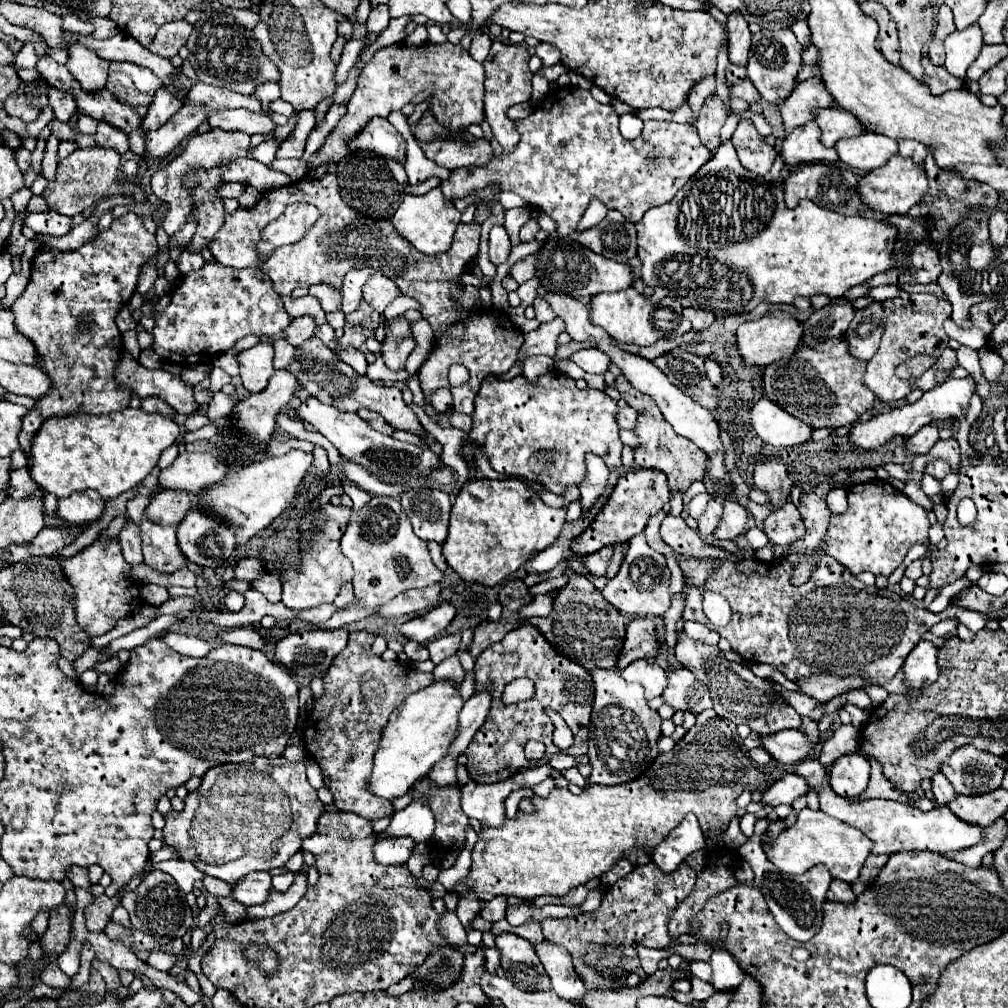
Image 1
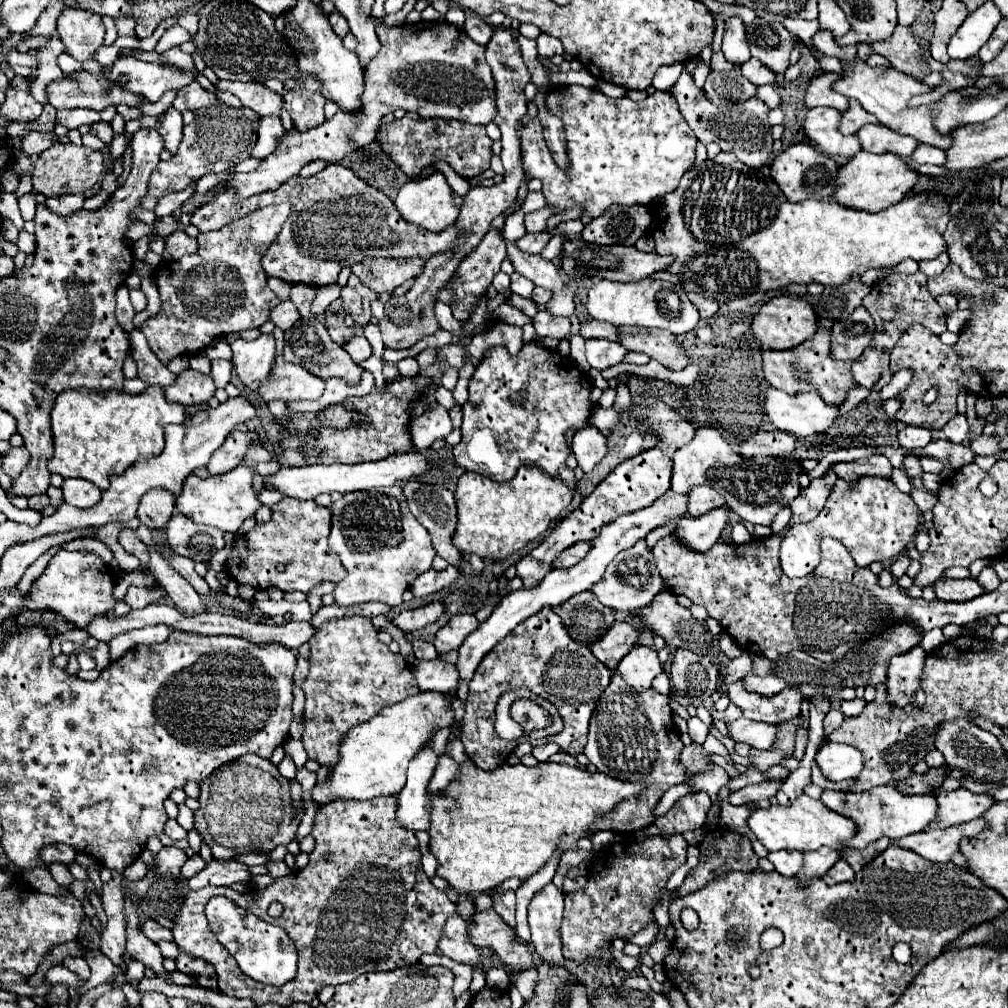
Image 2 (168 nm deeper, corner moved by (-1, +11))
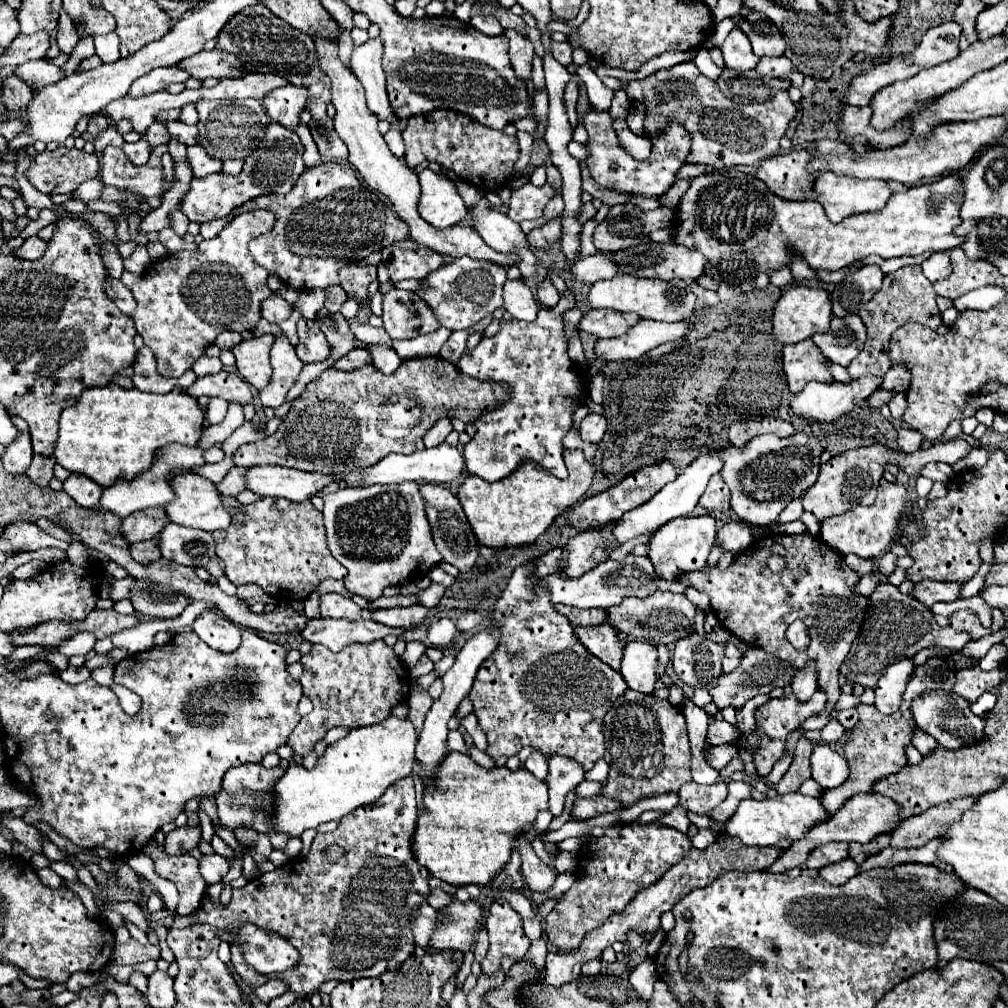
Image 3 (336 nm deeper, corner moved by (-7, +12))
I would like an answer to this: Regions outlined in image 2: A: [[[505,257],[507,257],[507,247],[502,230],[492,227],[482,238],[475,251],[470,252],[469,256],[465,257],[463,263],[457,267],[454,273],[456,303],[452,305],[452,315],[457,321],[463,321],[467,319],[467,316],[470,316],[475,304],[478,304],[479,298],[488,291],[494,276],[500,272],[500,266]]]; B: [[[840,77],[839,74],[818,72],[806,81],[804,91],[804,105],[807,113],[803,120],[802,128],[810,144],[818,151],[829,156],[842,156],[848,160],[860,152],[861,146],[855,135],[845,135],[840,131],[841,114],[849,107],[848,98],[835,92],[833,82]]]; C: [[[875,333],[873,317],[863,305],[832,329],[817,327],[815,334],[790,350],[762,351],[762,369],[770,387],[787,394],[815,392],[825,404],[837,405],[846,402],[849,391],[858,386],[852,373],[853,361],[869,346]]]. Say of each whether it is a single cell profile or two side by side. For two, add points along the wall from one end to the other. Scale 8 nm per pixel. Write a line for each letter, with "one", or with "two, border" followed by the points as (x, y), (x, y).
A: one
B: two, border (808, 109), (815, 106), (828, 106), (834, 107), (841, 113)
C: two, border (831, 330), (830, 354), (836, 359), (850, 359), (852, 361)

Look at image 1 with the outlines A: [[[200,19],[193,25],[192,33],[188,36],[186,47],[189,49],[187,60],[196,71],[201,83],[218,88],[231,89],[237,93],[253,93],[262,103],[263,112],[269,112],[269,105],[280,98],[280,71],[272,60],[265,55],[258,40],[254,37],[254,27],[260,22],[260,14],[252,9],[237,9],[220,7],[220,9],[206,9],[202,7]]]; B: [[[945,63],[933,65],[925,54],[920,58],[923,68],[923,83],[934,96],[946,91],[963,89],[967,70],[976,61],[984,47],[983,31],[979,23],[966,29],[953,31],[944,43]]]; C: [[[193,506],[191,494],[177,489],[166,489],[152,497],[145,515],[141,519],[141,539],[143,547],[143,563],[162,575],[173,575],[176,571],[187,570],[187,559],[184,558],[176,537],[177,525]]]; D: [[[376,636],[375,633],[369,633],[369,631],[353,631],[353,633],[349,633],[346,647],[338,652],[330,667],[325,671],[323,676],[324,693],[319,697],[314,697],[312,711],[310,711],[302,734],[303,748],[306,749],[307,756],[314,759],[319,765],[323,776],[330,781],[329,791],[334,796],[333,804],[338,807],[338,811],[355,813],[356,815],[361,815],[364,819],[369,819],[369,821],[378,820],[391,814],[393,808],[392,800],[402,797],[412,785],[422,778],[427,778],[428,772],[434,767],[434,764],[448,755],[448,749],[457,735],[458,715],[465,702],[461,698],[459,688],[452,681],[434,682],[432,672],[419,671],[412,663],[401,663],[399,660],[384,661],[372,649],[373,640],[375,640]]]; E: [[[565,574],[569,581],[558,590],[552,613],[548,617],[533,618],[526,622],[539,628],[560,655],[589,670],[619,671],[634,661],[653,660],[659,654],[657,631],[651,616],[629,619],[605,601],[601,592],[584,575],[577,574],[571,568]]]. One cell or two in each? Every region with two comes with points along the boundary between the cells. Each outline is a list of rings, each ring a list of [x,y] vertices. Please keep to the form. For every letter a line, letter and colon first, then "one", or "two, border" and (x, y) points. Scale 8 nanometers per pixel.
A: two, border (278, 84), (264, 81), (254, 89), (254, 93)
B: two, border (943, 65), (950, 73), (963, 80)
C: two, border (144, 516), (161, 525), (176, 526)
D: two, border (433, 682), (410, 694), (389, 715), (380, 731), (365, 788), (370, 793), (391, 800)
E: two, border (628, 618), (625, 625), (623, 643), (616, 659), (616, 665), (619, 669)

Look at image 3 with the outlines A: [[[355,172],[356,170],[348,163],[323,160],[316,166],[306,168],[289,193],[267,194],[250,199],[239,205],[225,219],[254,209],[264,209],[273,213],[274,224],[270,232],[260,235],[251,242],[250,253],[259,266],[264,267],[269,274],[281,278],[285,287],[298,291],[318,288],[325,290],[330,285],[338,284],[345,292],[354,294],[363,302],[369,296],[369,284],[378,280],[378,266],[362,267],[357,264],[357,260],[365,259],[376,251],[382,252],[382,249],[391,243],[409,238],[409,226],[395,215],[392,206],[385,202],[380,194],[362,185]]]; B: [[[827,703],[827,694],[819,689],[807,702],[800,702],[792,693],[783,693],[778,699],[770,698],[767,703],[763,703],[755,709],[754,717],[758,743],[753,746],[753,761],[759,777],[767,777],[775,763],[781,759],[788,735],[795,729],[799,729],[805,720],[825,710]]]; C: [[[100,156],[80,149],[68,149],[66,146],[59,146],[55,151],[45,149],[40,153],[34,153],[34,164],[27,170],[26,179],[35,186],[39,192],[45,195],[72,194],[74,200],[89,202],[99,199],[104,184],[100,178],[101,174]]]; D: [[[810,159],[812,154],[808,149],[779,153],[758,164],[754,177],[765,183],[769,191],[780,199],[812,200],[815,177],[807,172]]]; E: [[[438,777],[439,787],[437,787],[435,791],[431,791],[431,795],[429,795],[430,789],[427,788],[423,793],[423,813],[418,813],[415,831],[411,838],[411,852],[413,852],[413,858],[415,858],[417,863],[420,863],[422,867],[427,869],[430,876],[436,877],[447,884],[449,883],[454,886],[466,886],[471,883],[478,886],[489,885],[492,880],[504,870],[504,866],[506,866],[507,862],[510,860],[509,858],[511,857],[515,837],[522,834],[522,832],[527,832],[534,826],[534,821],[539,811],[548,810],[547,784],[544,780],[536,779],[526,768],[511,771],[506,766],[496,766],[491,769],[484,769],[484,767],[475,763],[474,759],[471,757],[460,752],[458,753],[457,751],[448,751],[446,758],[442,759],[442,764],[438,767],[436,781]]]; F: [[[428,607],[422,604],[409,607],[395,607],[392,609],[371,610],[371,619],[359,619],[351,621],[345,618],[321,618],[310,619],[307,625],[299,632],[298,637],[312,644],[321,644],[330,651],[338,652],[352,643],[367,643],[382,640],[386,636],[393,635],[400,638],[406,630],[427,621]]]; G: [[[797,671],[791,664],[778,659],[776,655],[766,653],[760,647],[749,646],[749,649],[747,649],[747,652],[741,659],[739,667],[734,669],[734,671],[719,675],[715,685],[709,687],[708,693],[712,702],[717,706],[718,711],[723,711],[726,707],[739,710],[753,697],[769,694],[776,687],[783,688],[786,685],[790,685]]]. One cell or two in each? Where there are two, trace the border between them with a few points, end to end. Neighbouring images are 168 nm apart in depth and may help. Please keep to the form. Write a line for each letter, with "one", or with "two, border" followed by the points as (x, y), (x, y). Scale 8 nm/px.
A: two, border (356, 262), (349, 262), (337, 272), (338, 284)
B: one
C: two, border (99, 178), (87, 179), (72, 194)
D: one
E: one
F: two, border (371, 619), (388, 626), (406, 629)
G: one

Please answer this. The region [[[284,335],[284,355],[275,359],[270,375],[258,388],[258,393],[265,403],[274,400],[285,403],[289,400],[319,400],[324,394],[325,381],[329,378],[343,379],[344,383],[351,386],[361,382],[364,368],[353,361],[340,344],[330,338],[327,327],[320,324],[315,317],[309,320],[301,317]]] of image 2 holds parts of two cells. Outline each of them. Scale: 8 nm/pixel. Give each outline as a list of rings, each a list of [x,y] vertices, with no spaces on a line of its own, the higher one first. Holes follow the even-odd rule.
[[[301,317],[292,328],[285,332],[285,349],[283,357],[284,362],[297,364],[305,368],[307,372],[314,374],[327,381],[329,378],[340,378],[344,383],[356,386],[361,382],[364,368],[361,368],[360,363],[356,363],[351,359],[349,353],[346,352],[340,344],[330,338],[327,327],[320,324],[315,317],[306,320]]]
[[[278,357],[264,380],[258,393],[265,403],[274,400],[286,402],[298,400],[319,400],[324,394],[325,381],[307,372],[297,364],[284,362],[283,357]]]

